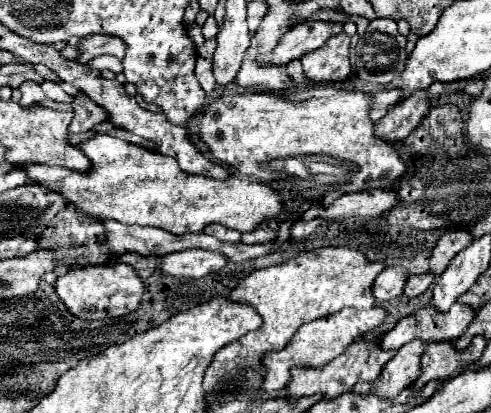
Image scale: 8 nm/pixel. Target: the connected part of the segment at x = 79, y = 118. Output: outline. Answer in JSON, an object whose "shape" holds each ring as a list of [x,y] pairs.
{"shape":[[[78,92],[74,96],[72,106],[74,106],[74,120],[68,128],[72,134],[92,130],[96,124],[108,120],[108,112],[102,106],[98,106],[94,100],[90,100],[84,92]]]}

